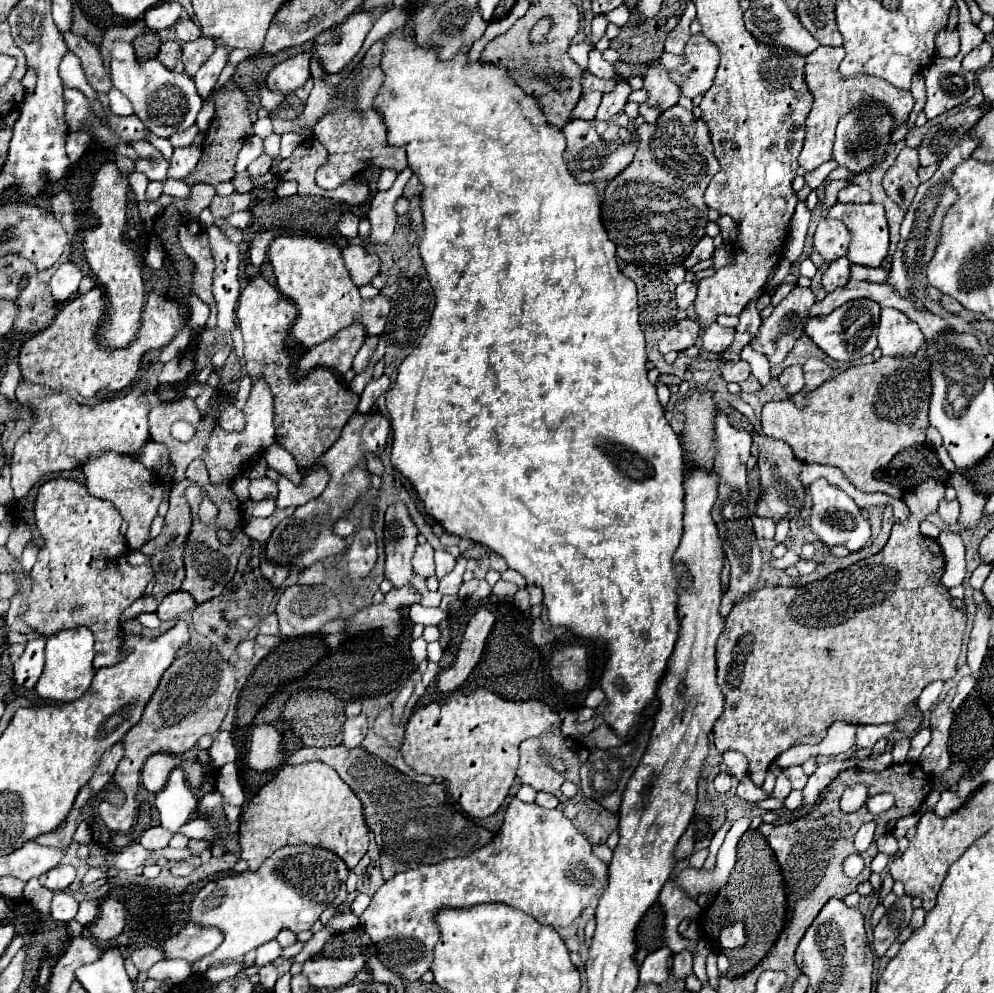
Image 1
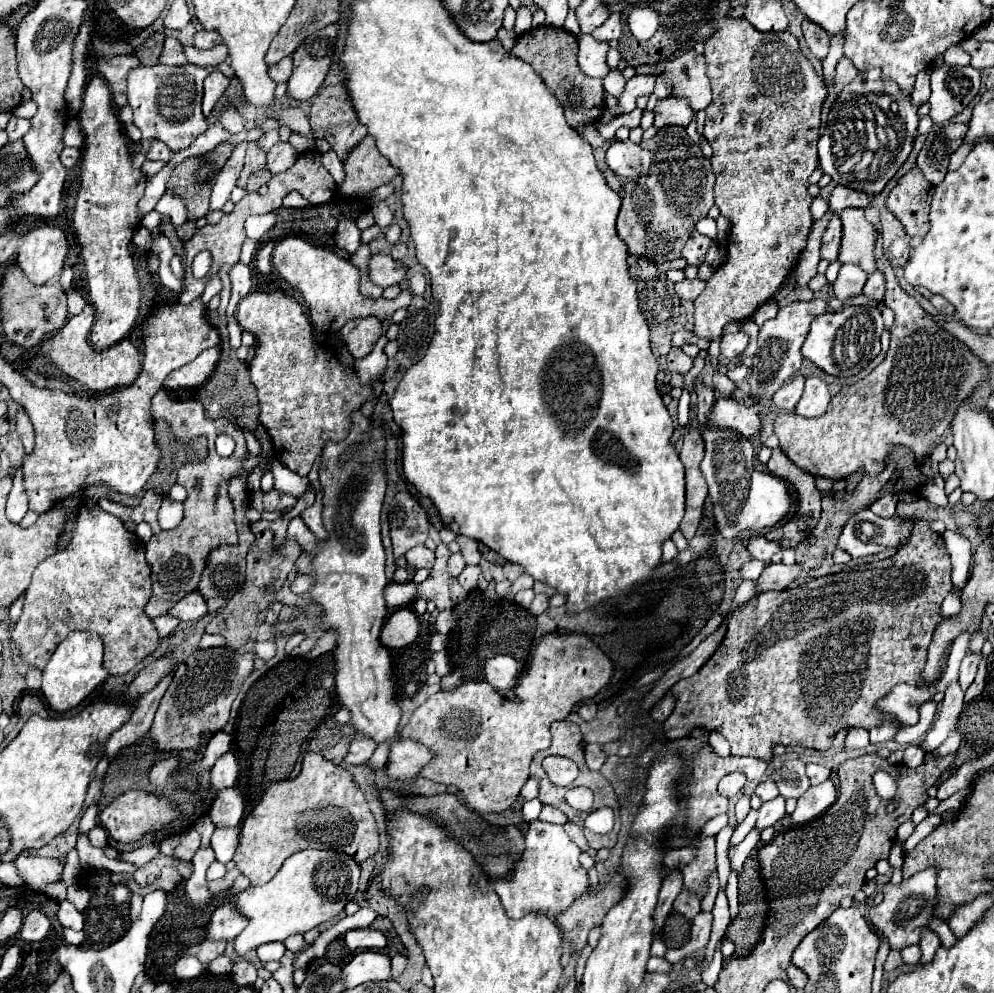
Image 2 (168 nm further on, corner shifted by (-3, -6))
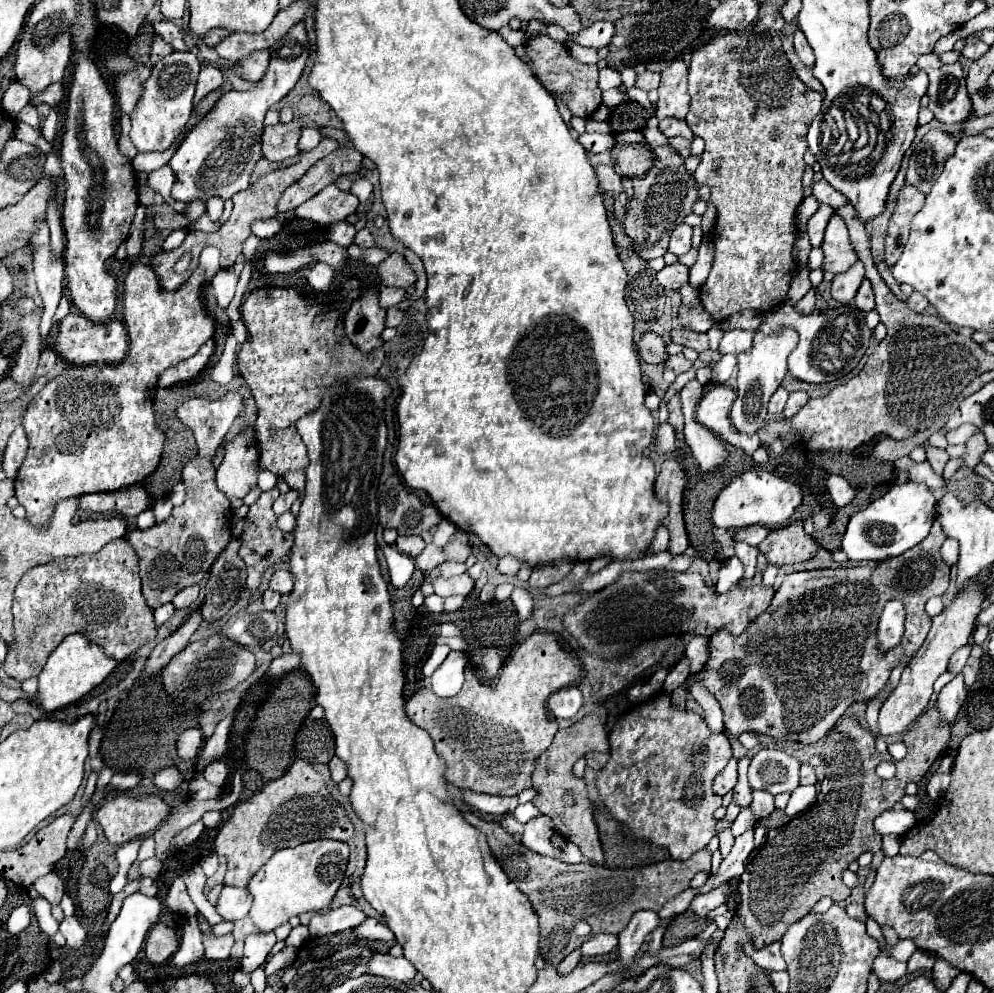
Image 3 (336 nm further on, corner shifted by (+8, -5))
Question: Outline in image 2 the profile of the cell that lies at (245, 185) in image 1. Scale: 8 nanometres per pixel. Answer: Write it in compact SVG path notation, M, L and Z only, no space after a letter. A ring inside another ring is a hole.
M259 170L255 174L249 176L249 182L247 182L247 190L251 192L257 192L261 186L265 186L269 180L273 178L273 172L267 172L267 170Z

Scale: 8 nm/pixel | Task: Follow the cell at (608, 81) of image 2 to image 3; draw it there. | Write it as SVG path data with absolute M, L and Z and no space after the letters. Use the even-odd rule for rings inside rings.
M608 89L608 91L602 93L602 103L608 105L608 107L616 107L616 105L620 105L624 101L628 101L628 97L624 93L620 93L618 89Z

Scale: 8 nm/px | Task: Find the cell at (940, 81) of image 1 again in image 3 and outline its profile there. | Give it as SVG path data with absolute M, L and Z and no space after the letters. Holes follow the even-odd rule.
M922 55L916 63L930 79L928 85L928 109L942 123L958 123L964 121L972 109L966 79L960 63L946 65L938 55Z

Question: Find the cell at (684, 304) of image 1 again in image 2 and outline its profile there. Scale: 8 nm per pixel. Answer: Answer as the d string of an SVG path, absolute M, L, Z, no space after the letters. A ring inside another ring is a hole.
M685 278L685 280L681 280L681 282L675 284L675 292L683 300L695 300L703 292L703 288L705 288L705 282L699 280L699 278L695 278L695 280L687 280Z

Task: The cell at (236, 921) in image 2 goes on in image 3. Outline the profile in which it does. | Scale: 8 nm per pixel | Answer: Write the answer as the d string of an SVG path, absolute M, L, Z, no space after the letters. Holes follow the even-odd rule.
M226 887L220 893L220 899L216 903L216 911L222 915L224 921L240 921L248 915L252 899L248 899L246 889L236 889L236 887Z

